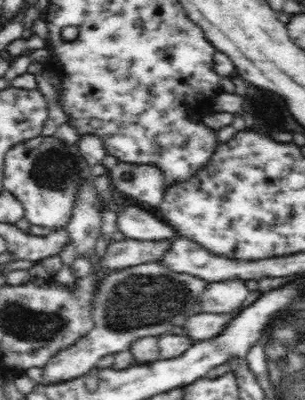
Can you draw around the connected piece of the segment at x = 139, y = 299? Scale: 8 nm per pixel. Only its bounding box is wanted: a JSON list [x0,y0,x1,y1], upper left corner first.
[41,261,208,384]

